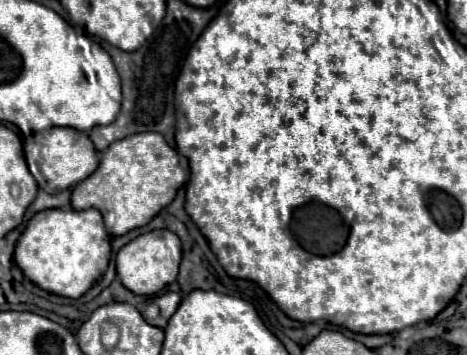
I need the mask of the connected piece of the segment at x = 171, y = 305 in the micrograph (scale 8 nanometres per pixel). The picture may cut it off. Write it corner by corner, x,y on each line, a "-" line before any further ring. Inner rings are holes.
166,291
166,293
158,295
154,299
154,303
160,307
160,315
164,319
170,319
174,315
174,311
178,309
178,305
180,305
180,295
178,293
172,293
172,291

